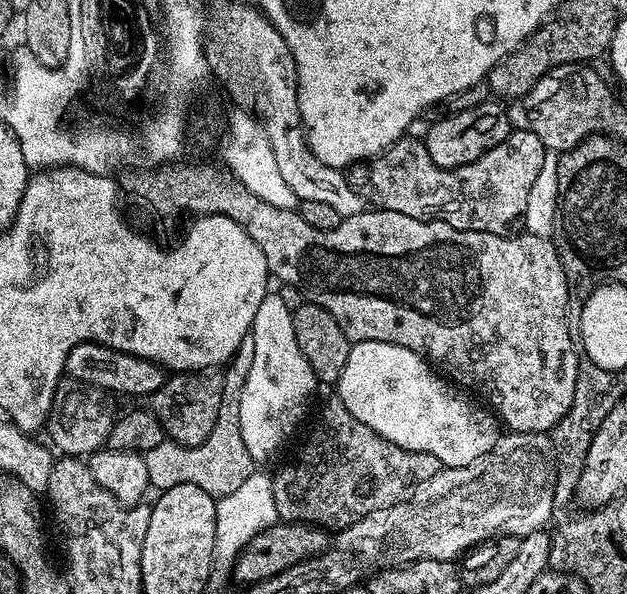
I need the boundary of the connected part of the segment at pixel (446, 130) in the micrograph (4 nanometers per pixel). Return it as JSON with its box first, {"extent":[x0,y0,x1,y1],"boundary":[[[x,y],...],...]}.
{"extent":[425,102,513,171],"boundary":[[[502,102],[475,103],[464,111],[455,111],[444,119],[439,119],[425,134],[427,152],[432,161],[439,167],[452,171],[454,167],[469,165],[477,161],[489,149],[501,145],[513,130],[511,118],[507,116],[507,107]]]}

